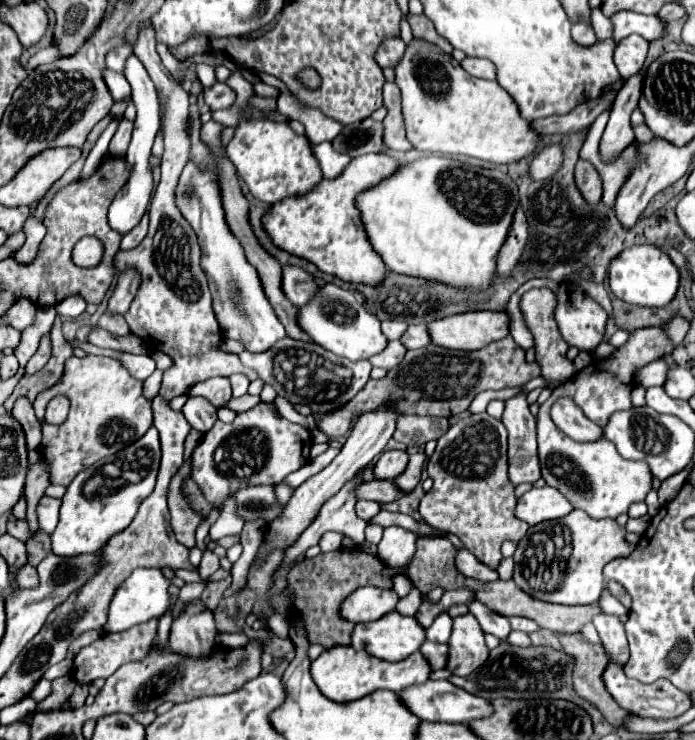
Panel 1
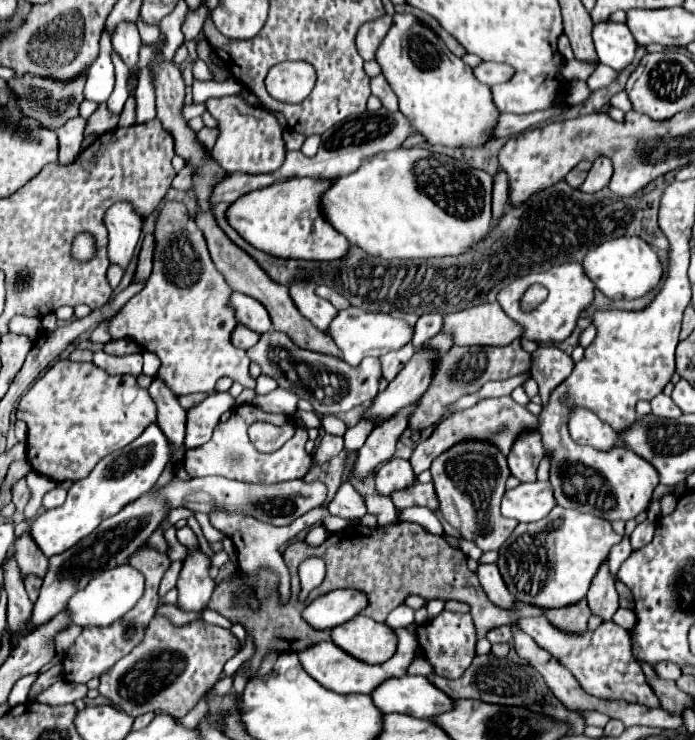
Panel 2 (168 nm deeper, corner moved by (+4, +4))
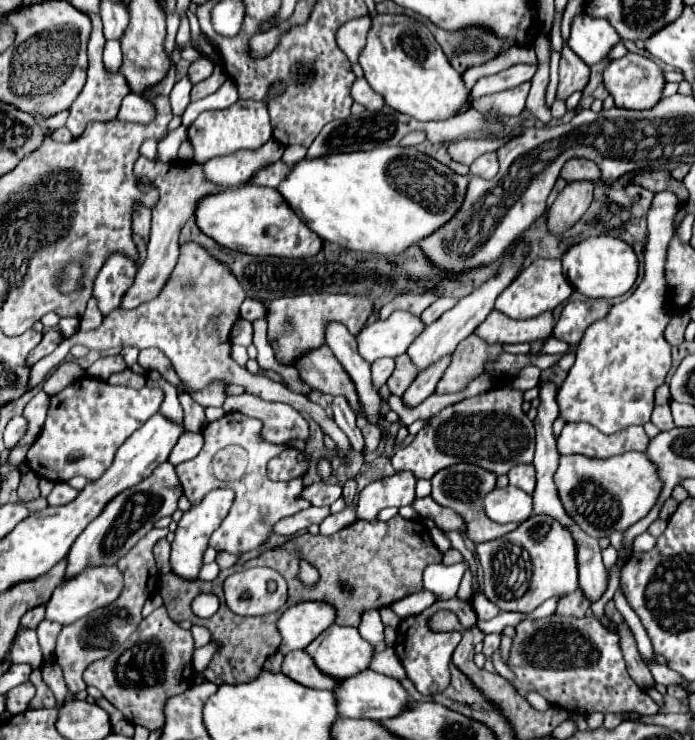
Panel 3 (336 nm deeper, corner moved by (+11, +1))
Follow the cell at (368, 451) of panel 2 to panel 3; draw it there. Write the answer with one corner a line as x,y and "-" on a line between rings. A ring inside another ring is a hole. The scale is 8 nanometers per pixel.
450,355
444,357
440,363
436,363
436,367
428,367
428,371
424,371
424,375
418,375
414,379
414,383
410,383
410,387
402,395
402,403
406,407
416,407
428,395
434,393
434,387
440,381
440,375
444,373
444,367
448,367
448,359
450,359

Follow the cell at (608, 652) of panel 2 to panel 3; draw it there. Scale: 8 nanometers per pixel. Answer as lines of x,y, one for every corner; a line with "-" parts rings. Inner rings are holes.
550,615
546,619
526,619
516,625
516,637
512,641
512,655
510,655
510,669
516,673
512,685
518,689
520,695
526,691
538,691
544,695
552,705
560,705
572,713
590,715
590,713
640,713
640,715
654,715
658,713
658,705
650,695
640,691
632,677
626,671
620,637
606,629
596,617
562,617

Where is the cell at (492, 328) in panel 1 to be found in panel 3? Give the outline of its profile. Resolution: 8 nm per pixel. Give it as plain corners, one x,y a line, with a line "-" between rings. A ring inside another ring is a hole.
492,309
490,315
476,327
474,335
480,335
488,345
506,345
506,343
530,343
536,339
544,339
552,333
554,319
552,315
540,315
540,319
514,321
500,311

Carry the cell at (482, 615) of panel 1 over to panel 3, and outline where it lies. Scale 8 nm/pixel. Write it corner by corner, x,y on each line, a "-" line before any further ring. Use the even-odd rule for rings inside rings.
490,633
490,635
484,637
484,641
482,641
482,643
484,643
484,651
482,651
482,653
484,653
486,657
492,657
492,653
500,647
500,637
502,637
500,633

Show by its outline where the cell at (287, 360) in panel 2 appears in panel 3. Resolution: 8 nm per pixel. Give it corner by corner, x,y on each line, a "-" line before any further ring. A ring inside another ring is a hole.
378,359
372,363
372,387
378,389
386,383
388,375
392,373
394,367
394,359

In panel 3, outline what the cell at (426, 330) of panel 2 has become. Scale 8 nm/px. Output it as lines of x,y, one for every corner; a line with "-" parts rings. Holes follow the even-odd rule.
438,299
438,301
434,301
428,309
424,309
424,313
420,315
420,319
422,319
422,323
428,327
428,325
434,323
444,311
452,309
454,305
456,305
456,299

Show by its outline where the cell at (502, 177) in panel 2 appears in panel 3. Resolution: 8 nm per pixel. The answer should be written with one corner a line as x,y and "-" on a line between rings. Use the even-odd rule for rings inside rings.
484,153
470,165
470,175
480,179
494,179
498,173
496,153

